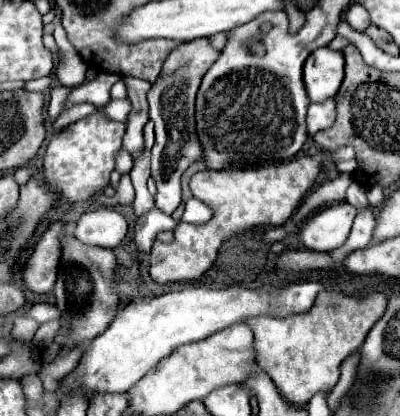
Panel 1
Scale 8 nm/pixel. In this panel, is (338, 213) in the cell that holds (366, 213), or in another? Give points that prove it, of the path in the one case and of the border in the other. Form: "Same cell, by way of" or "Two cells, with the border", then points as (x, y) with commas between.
Two cells, with the border (334, 251), (340, 249), (342, 246), (345, 246), (345, 243), (348, 241), (351, 232), (351, 227), (353, 226), (353, 221), (356, 217), (357, 211)

